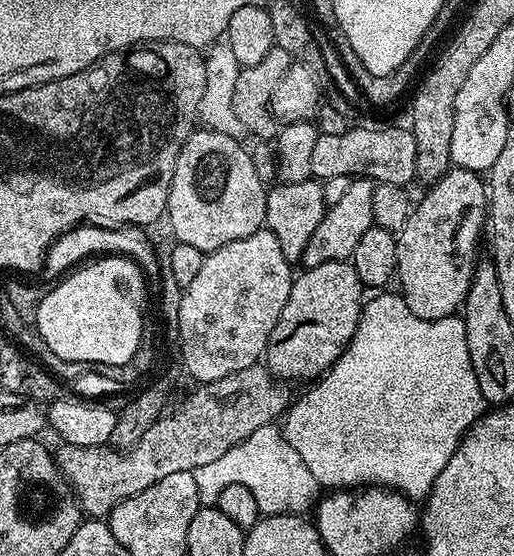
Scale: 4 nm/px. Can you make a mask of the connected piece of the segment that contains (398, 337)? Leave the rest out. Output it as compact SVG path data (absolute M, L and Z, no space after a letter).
M378 292L376 295L370 296L373 297L370 301L368 298L362 304L361 318L357 324L355 335L349 340L348 347L320 380L309 387L314 387L314 389L307 390L302 397L300 394L290 404L283 418L283 432L287 442L295 447L297 454L303 459L308 470L311 471L321 487L330 485L328 488L333 491L349 491L354 487L384 487L397 490L414 503L421 503L429 496L435 479L439 479L439 471L443 471L443 467L447 467L451 455L455 455L455 451L461 440L464 439L467 430L486 412L487 402L483 399L483 391L479 391L479 379L475 379L475 367L471 367L471 351L467 351L464 316L454 315L434 321L419 319L419 315L415 315L415 311L411 311L411 307L407 307L400 292L389 292Z

